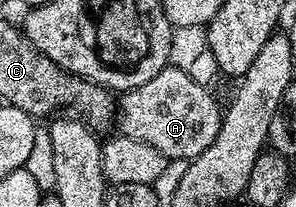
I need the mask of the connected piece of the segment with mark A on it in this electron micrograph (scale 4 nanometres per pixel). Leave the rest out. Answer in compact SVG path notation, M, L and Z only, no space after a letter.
M168 66L160 70L152 82L144 82L144 86L121 93L116 104L117 131L128 138L148 142L148 146L156 146L167 161L195 160L216 142L216 134L222 125L223 109L220 104L218 108L210 91L207 85L192 82L185 67Z

